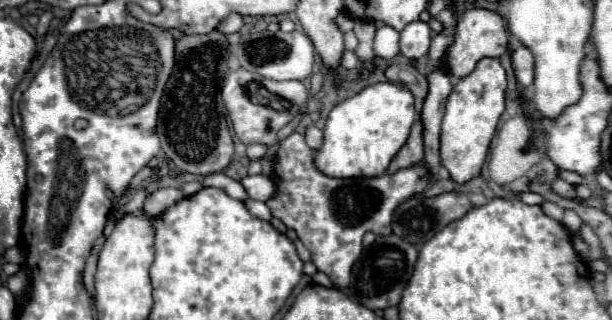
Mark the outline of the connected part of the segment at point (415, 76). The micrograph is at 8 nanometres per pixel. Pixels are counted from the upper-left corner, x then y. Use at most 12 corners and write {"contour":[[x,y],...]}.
{"contour":[[400,59],[386,71],[388,81],[404,85],[416,99],[416,109],[428,93],[422,71]]}

